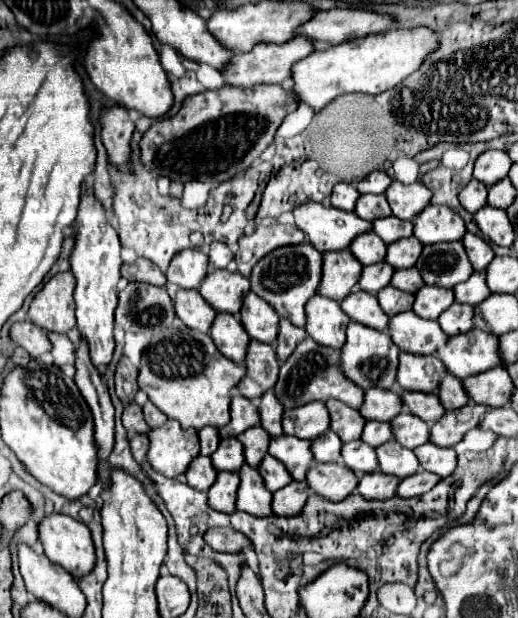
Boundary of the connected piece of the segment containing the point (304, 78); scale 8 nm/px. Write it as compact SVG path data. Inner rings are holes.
M413 28L413 30L391 30L385 34L363 36L349 40L345 44L329 46L321 52L311 52L307 58L299 60L291 68L293 88L297 104L307 104L313 112L325 108L333 98L347 92L363 94L381 94L389 88L395 88L409 74L419 70L427 54L437 50L439 40L431 28Z

